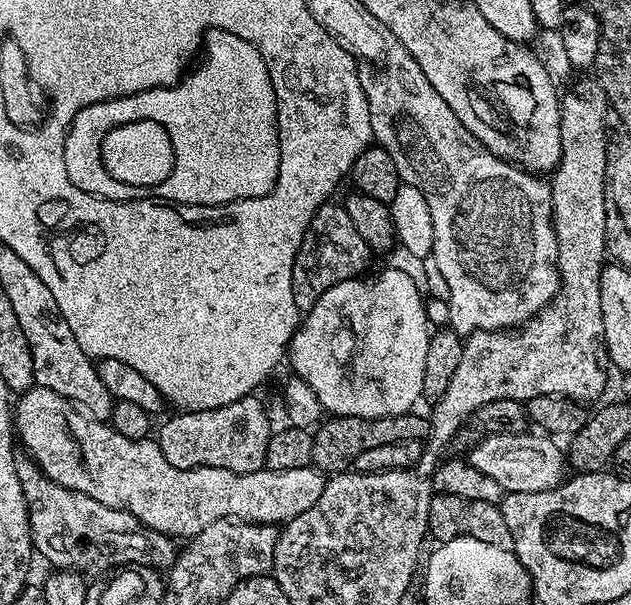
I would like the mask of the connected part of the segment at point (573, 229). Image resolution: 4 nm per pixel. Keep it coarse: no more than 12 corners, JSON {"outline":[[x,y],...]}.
{"outline":[[606,91],[561,92],[558,294],[465,336],[429,446],[493,399],[605,389]]}

